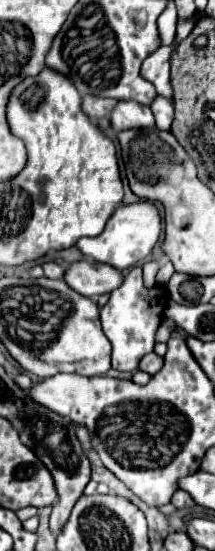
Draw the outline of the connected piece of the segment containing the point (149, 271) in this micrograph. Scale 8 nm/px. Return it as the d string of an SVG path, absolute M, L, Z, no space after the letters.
M149 260L143 264L143 278L145 278L145 286L155 286L155 276L159 270L159 262Z

